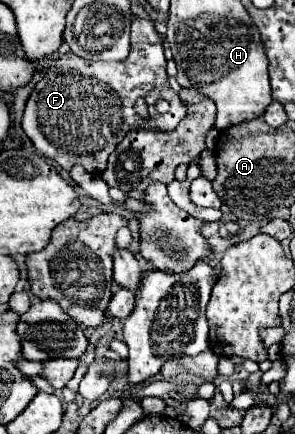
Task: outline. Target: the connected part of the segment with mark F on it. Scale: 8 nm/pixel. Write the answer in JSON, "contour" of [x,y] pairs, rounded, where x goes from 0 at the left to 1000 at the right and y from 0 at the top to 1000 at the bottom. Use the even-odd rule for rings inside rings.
{"contour":[[[451,44],[444,53],[444,118],[417,141],[302,141],[281,131],[254,131],[247,118],[227,118],[200,131],[146,173],[146,182],[119,196],[112,214],[92,228],[85,260],[71,274],[71,293],[85,311],[105,320],[119,343],[173,366],[220,394],[241,394],[254,380],[275,380],[295,399],[342,399],[363,385],[363,362],[390,348],[403,325],[444,297],[525,297],[546,306],[580,306],[634,265],[634,242],[607,228],[607,219],[573,200],[566,187],[566,136],[553,127],[553,81],[525,67],[512,44]],[[539,228],[573,233],[580,251],[566,260],[532,260],[525,237]]]}

